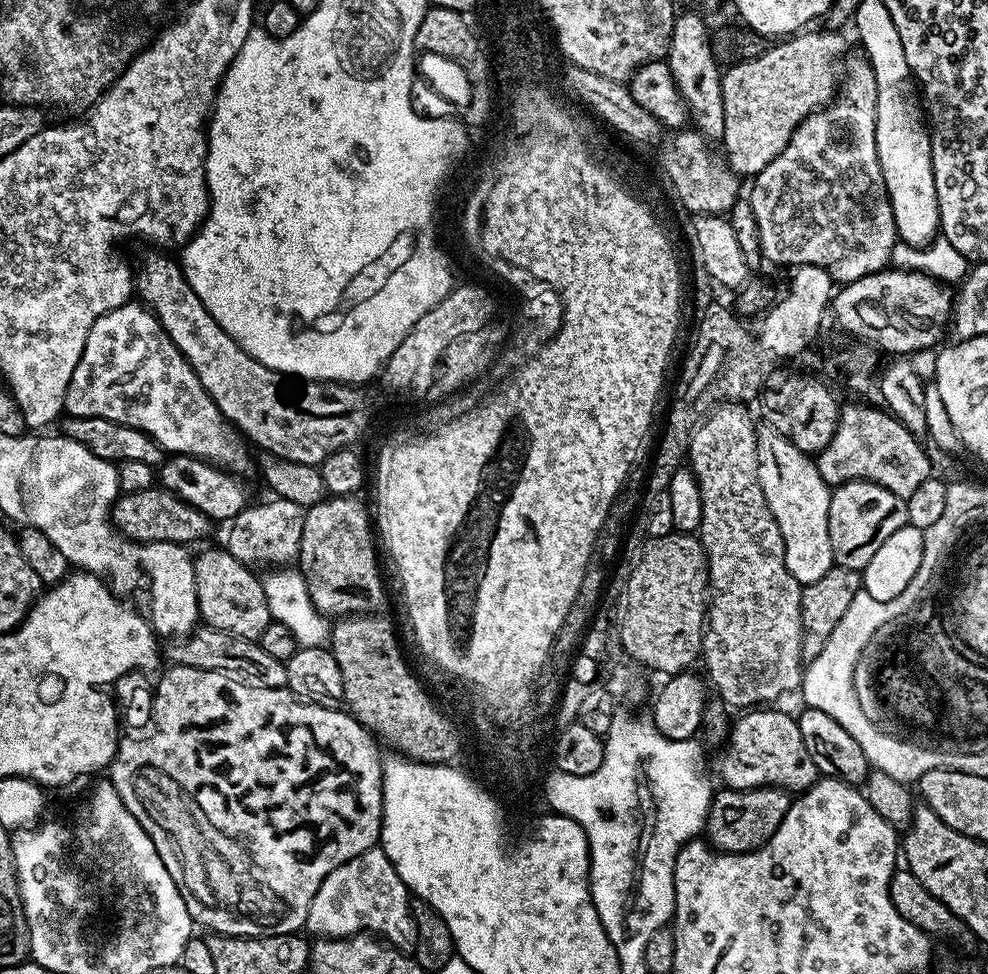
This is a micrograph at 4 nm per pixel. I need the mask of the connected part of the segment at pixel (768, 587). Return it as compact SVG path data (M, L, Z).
M724 404L721 408L716 408L708 417L701 419L696 425L695 432L692 433L692 441L688 447L687 463L690 465L692 473L696 475L698 490L702 490L702 522L698 539L704 548L704 553L708 559L708 587L710 589L710 599L706 613L706 631L704 633L704 647L702 649L702 664L708 667L706 671L707 679L716 687L716 692L721 701L729 709L752 710L757 706L768 706L771 700L776 700L779 696L784 696L787 692L795 693L799 689L800 683L804 680L805 665L802 663L802 598L800 597L801 584L790 574L790 570L784 565L784 543L782 534L778 530L778 522L774 514L770 514L770 506L762 494L762 486L758 482L758 450L756 449L756 438L758 435L757 425L752 425L752 416L740 404Z

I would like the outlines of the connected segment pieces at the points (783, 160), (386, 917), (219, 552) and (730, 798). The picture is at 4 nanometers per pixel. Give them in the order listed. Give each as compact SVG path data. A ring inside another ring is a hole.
M864 54L858 56L849 55L842 64L842 79L838 84L838 91L833 95L832 99L822 108L811 112L803 122L794 130L794 134L790 138L790 142L780 154L778 158L774 158L774 162L770 162L770 166L766 166L766 170L762 170L751 181L752 193L750 199L752 201L752 209L754 210L754 218L758 222L758 234L760 235L760 250L765 261L773 260L776 264L792 264L791 266L799 266L801 264L814 264L819 268L824 268L832 275L833 281L839 282L841 285L854 282L858 278L862 278L866 274L874 274L875 272L883 272L889 267L890 261L894 256L894 249L898 244L896 234L896 223L894 222L894 214L892 213L892 204L888 200L888 191L884 185L882 178L882 170L878 162L878 146L876 145L876 107L878 106L878 83L872 84L874 70Z
M377 846L350 858L350 862L338 866L338 870L334 870L324 879L322 886L318 886L318 894L310 902L306 928L307 931L312 931L313 937L316 938L375 934L387 941L393 948L415 949L416 930L412 923L410 893L396 872L395 866L390 862L390 858L384 853L383 847Z
M223 547L212 548L209 552L202 553L200 557L197 555L194 563L196 565L196 589L198 590L198 610L201 621L207 627L229 632L231 636L237 636L240 640L259 641L260 635L267 630L268 624L273 623L261 577L259 575L256 577L252 573L255 571L249 565L232 557Z
M721 787L712 797L708 821L704 824L706 840L718 852L754 852L782 826L793 797L782 788Z

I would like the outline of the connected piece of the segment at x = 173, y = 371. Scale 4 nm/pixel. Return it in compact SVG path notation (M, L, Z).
M140 302L118 306L99 316L94 326L90 326L82 358L78 366L74 366L74 374L66 390L64 412L68 416L106 418L110 422L134 426L154 438L154 442L158 442L165 453L193 456L223 468L225 472L244 474L254 464L254 456L252 460L248 453L249 445L240 444L241 433L219 412L219 407L203 389L190 362L167 336L155 314Z

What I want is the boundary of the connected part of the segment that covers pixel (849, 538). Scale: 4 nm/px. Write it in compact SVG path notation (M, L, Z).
M851 480L839 485L832 492L828 515L833 565L860 572L870 562L870 558L874 558L882 542L886 542L894 530L902 530L906 523L905 497L890 494L890 490L869 480Z

